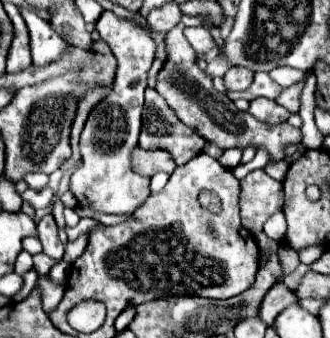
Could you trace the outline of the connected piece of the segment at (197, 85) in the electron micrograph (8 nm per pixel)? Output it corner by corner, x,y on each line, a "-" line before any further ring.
182,17
182,21
166,35
166,61
164,67
158,73
158,87
156,91
166,99
166,103
176,111
176,115
188,125
194,127
198,133
204,135
204,139
218,143
224,149
236,147
236,145
256,145
270,151
270,159
284,159
288,145
298,145
302,141
300,129
288,125
288,123
262,123
254,119
248,111
236,109
234,101
230,101
226,95
218,93
212,85
212,77
204,73
196,63
196,53
190,47
188,39
184,37
184,29
192,25
200,25
202,19
198,17

